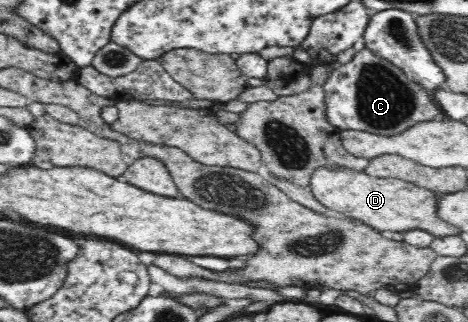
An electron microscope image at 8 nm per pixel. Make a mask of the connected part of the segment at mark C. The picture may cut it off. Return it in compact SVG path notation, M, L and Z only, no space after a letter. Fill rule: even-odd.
M365 46L361 51L356 51L353 59L336 68L323 85L325 90L325 107L327 119L331 125L340 130L368 131L377 135L397 135L408 127L419 122L437 119L443 112L419 83L412 82L407 75L383 57L376 56Z

